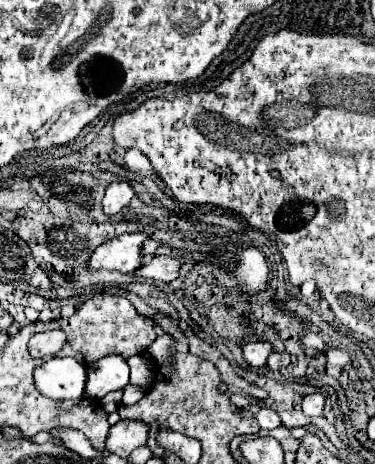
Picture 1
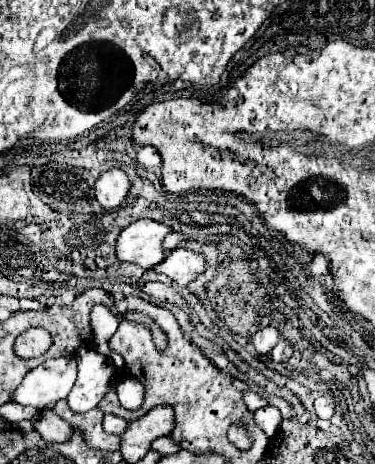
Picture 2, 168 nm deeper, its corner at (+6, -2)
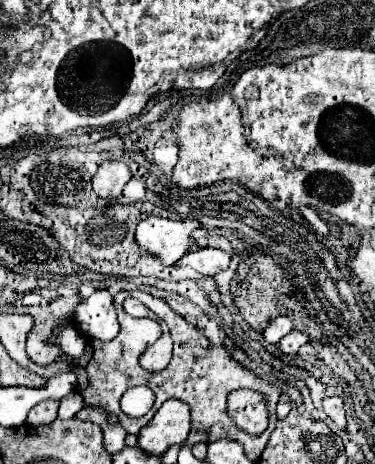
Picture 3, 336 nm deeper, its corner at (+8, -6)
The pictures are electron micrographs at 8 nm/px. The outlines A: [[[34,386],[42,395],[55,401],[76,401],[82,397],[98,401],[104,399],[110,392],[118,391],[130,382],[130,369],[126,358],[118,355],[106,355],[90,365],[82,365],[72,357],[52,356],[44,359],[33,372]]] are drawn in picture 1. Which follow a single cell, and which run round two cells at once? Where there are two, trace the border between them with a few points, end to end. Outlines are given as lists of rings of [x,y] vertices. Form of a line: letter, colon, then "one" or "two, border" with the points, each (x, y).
A: two, border (86, 366), (84, 381), (84, 396)

